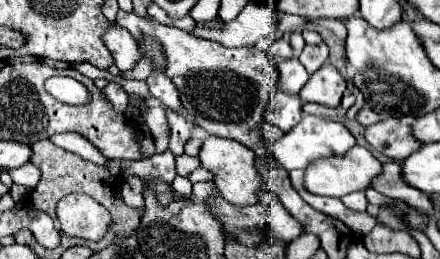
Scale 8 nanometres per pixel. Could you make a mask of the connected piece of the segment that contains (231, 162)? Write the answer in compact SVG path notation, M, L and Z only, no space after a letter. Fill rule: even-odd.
M209 136L203 144L201 144L201 150L199 150L199 162L205 170L213 172L213 182L215 182L217 188L221 190L221 196L229 202L229 204L235 204L235 206L247 206L251 204L249 200L249 194L251 190L261 190L263 186L263 178L257 174L255 166L253 166L253 152L235 142L235 140L229 140L227 138L217 138L217 136ZM243 194L247 198L243 198ZM245 200L245 202L241 202Z

